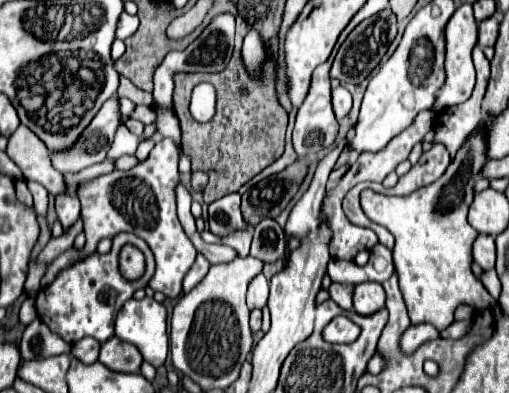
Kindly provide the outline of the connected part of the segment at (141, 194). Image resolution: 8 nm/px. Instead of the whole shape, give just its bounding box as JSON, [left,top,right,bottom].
[45,139,197,299]

